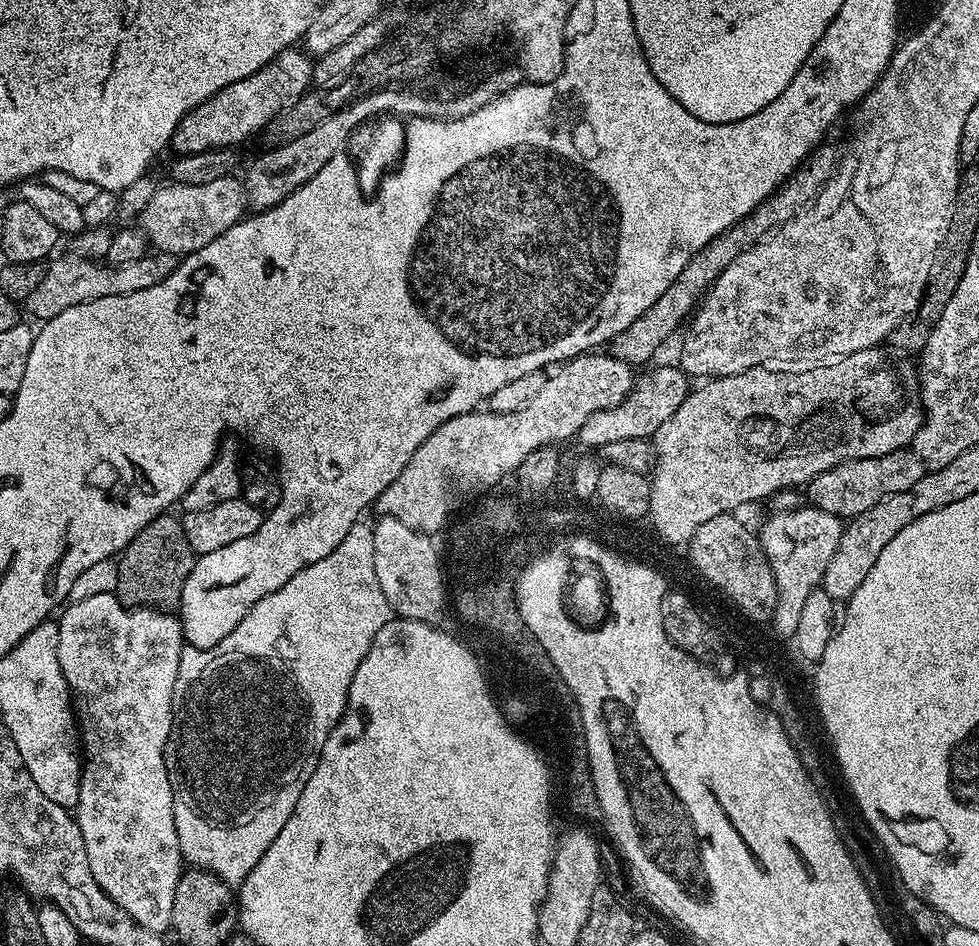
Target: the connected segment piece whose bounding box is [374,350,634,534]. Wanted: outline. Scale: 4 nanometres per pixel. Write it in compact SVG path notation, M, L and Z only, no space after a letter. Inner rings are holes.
M596 350L563 361L553 371L557 372L545 379L544 388L538 390L534 402L510 414L477 410L442 422L442 426L414 450L414 458L410 458L402 474L377 498L375 511L378 510L380 516L393 516L414 531L425 534L442 531L448 519L471 496L480 496L495 484L504 484L534 451L559 445L559 440L568 440L571 436L573 439L582 430L586 418L598 414L598 410L618 406L632 393L633 365L602 353Z

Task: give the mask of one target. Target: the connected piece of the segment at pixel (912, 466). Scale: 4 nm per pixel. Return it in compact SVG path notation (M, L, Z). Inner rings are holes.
M911 450L882 454L878 458L858 458L850 462L842 462L815 476L806 486L806 496L808 492L809 498L812 499L809 500L811 507L826 510L826 514L834 514L841 518L855 518L870 510L870 506L878 506L882 498L890 498L890 494L902 494L902 490L910 490L910 486L914 486L914 482L918 482L918 478L922 478L925 471L924 463Z

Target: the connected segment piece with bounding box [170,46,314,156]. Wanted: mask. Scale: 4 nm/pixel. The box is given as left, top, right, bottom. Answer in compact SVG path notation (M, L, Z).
M293 46L282 50L269 64L262 66L262 70L250 74L250 78L230 82L230 86L218 90L218 94L214 94L206 102L202 102L194 110L187 112L182 118L182 122L178 122L178 126L174 130L170 145L171 151L174 150L173 153L184 156L196 155L200 151L214 151L215 148L232 148L233 146L239 146L238 144L242 143L243 140L250 139L255 132L256 135L263 133L264 127L275 116L282 114L290 106L294 106L294 102L301 100L313 87L313 65L313 57L299 47Z

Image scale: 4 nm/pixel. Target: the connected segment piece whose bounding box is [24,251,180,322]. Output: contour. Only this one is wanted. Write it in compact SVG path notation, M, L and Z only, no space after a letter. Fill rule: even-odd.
M147 252L142 258L117 265L103 264L89 260L75 254L55 257L45 267L42 281L33 294L24 301L25 309L38 317L39 321L46 321L57 317L58 314L72 306L85 304L98 298L116 297L122 294L138 293L139 290L150 289L158 282L164 281L173 273L179 264L179 257L169 252ZM58 258L58 259L57 259ZM27 307L27 308L26 308Z

